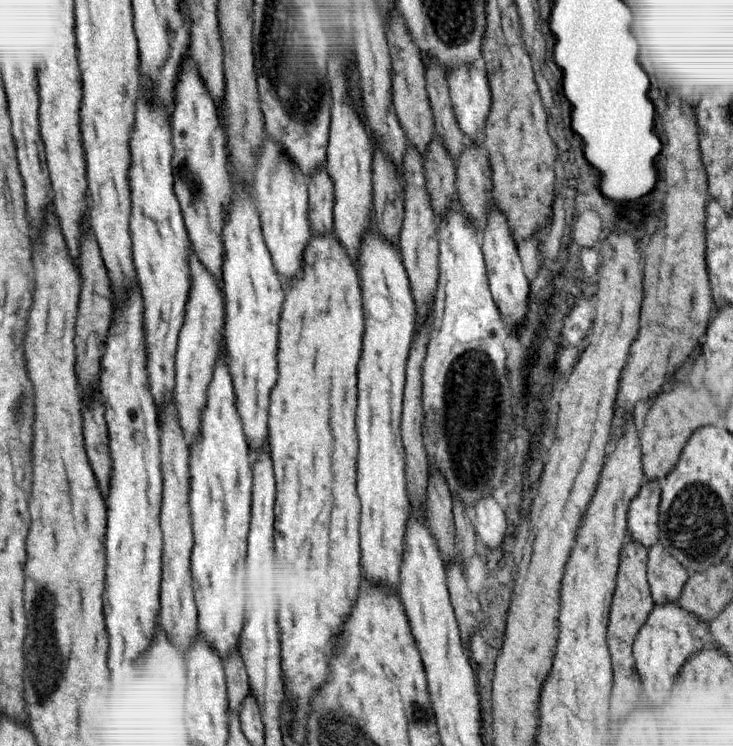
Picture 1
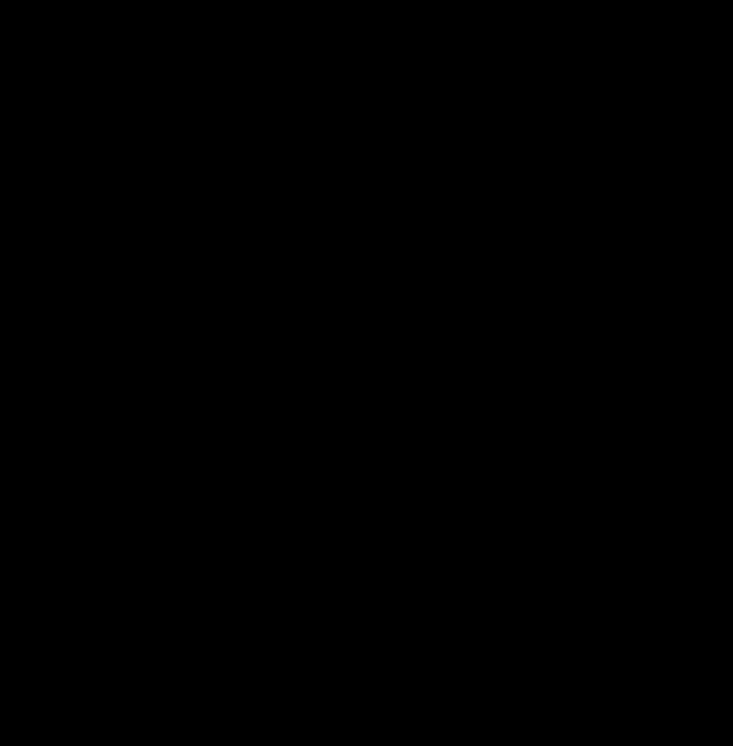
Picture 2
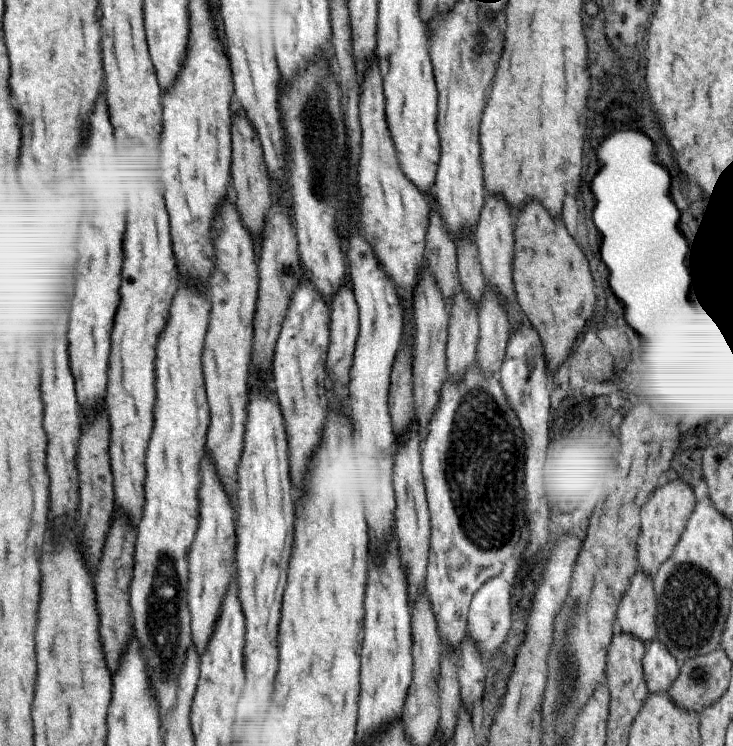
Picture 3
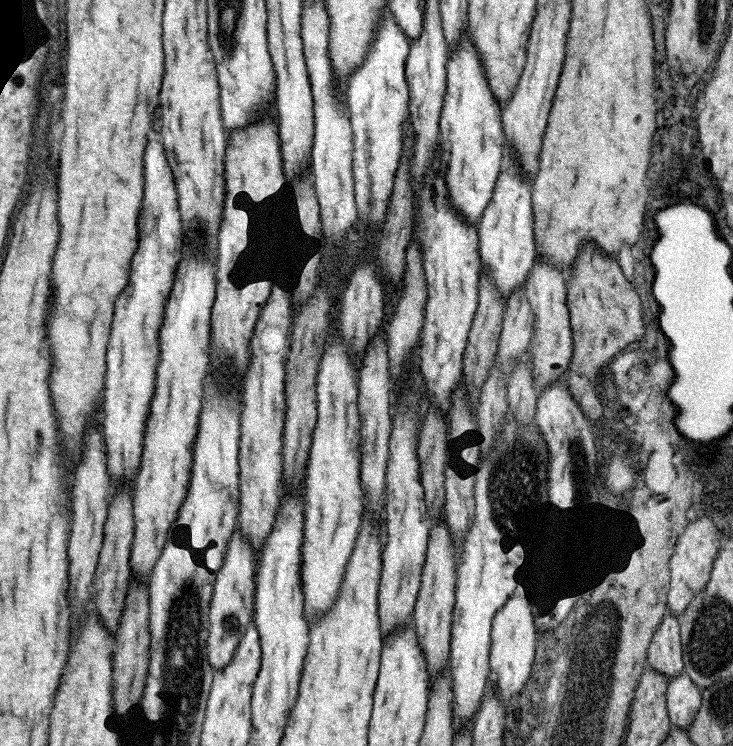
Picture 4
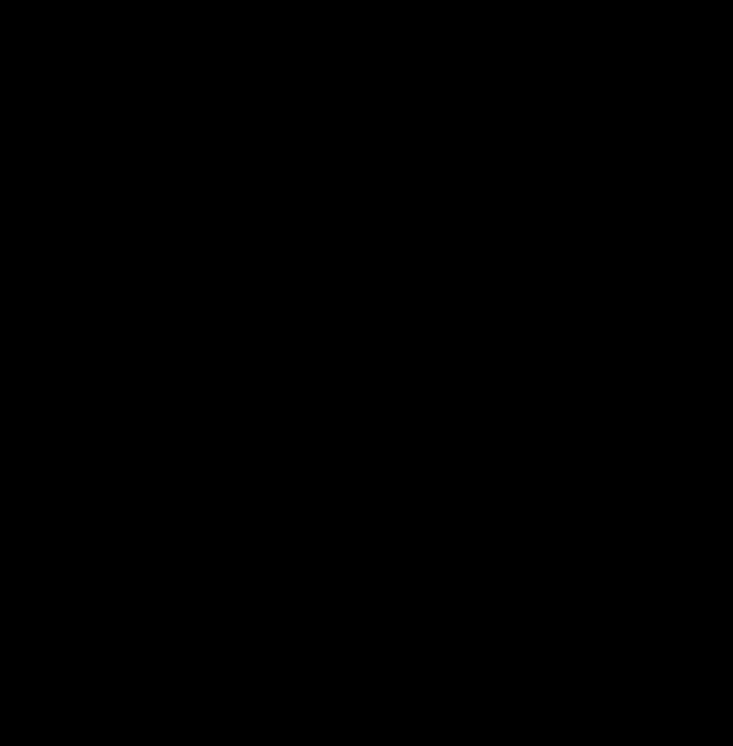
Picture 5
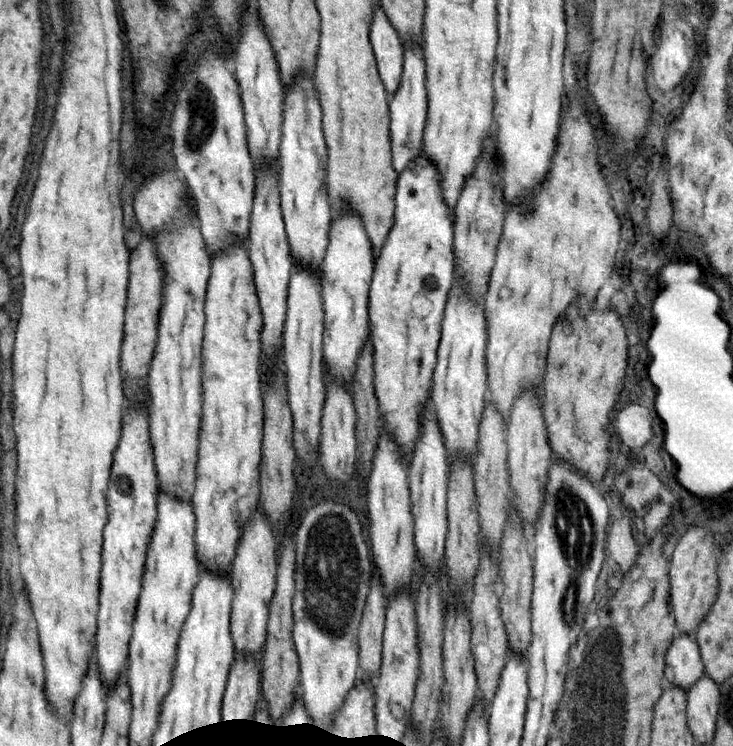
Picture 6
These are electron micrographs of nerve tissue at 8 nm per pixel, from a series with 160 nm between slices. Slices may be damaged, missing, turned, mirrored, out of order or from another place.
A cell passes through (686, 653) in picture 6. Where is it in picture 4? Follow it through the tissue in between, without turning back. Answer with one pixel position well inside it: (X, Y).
(665, 655)

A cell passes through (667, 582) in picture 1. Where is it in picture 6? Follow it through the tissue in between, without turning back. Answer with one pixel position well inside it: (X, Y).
(702, 702)

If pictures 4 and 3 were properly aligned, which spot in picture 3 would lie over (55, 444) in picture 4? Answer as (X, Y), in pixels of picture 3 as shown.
(26, 477)

